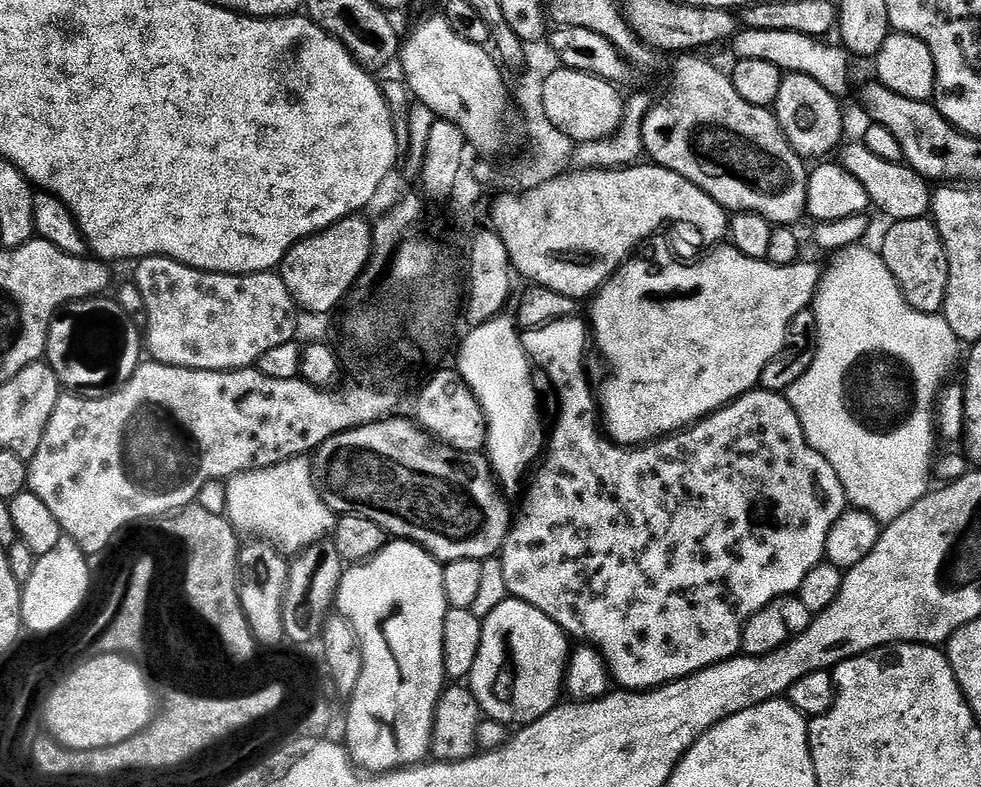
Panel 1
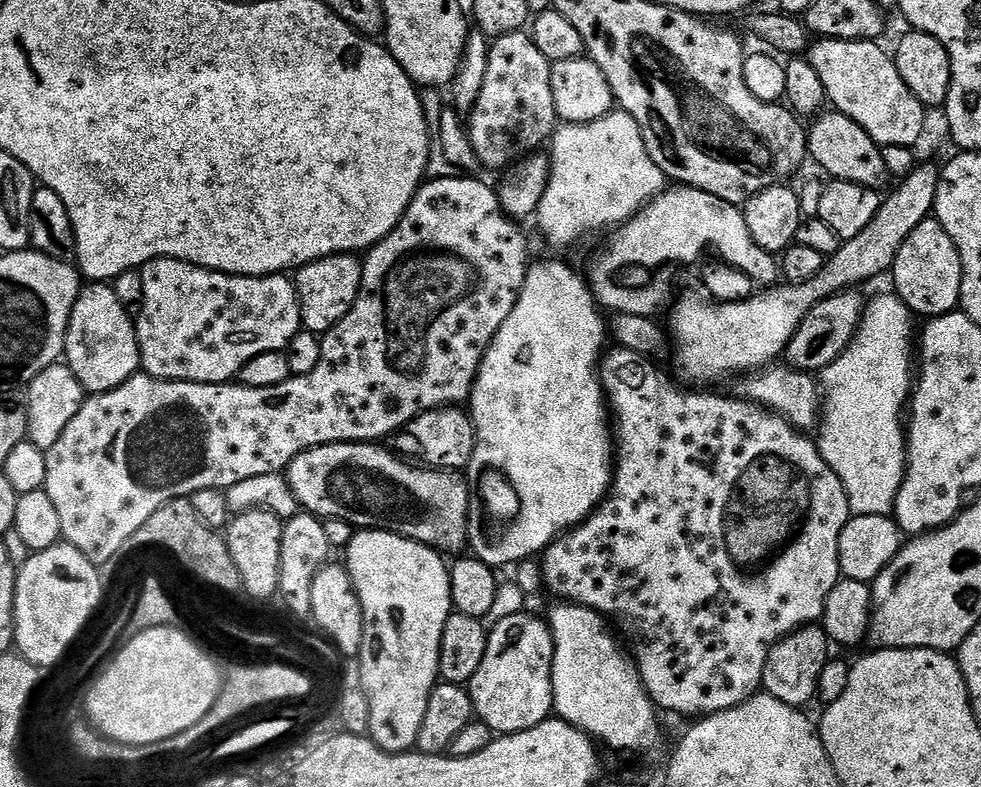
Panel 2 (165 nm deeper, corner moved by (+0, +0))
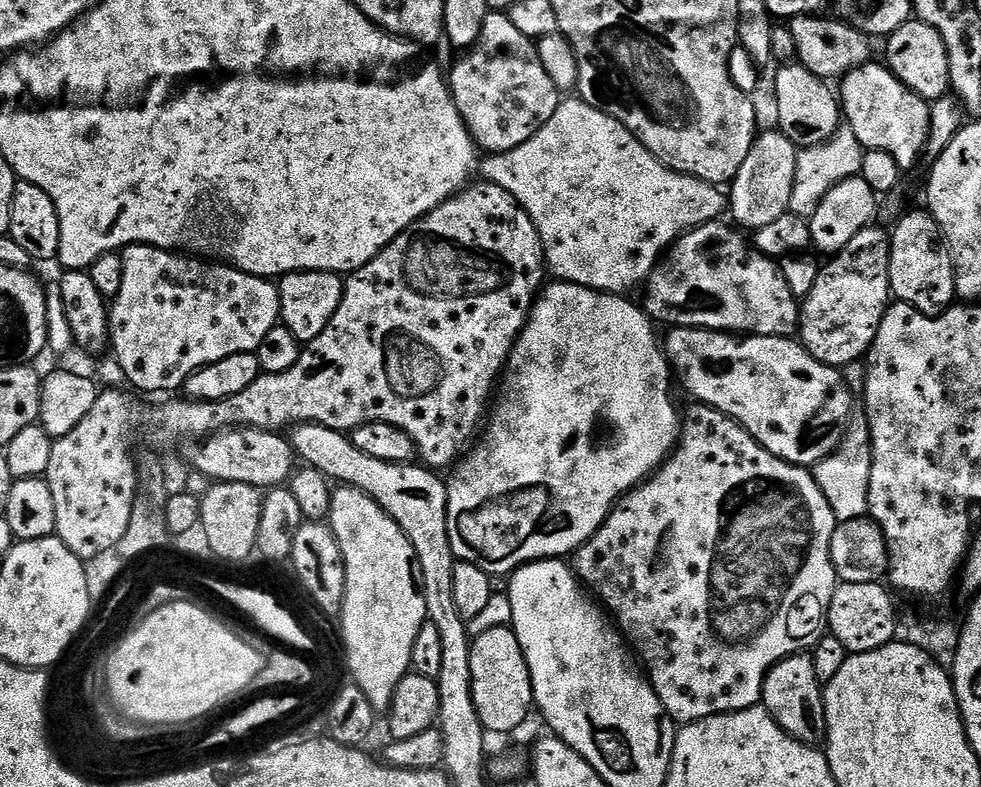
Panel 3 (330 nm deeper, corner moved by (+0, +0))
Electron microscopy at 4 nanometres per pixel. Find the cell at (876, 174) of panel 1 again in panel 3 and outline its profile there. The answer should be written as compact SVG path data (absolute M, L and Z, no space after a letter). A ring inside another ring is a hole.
M791 62L776 76L776 116L780 119L779 131L796 143L797 149L818 147L827 143L842 128L842 104L829 81L818 78L799 62Z

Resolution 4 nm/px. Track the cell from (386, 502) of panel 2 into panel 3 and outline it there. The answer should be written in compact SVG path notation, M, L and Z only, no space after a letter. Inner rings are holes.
M230 428L197 443L193 447L196 449L192 452L192 464L208 482L245 484L261 490L278 488L291 481L294 475L292 463L297 463L298 460L291 443L282 437L280 432L267 432L257 428Z

